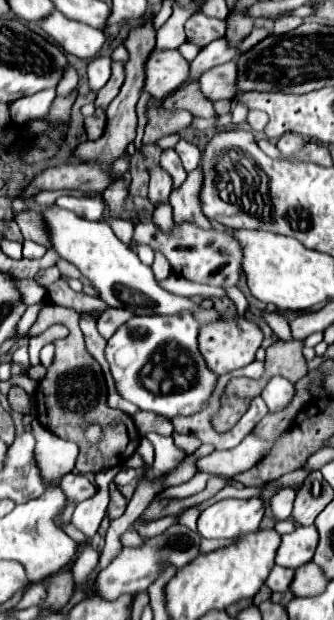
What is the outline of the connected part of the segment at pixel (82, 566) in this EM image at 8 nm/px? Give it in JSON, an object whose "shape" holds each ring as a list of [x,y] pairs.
{"shape":[[[84,543],[84,551],[78,555],[76,563],[72,565],[74,585],[82,585],[82,583],[90,577],[92,569],[94,569],[96,563],[98,563],[98,557],[100,557],[100,553],[98,553],[90,543]]]}

